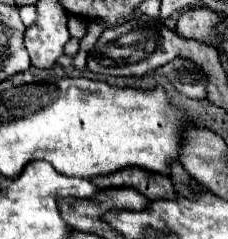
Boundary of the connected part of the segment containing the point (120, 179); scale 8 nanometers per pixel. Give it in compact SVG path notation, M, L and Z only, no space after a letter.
M123 168L115 174L97 176L97 178L93 178L93 182L101 188L113 188L113 186L139 188L139 192L145 192L145 196L151 198L151 200L175 198L177 196L169 176L155 174L155 172L149 172L149 170L141 170L141 168Z

